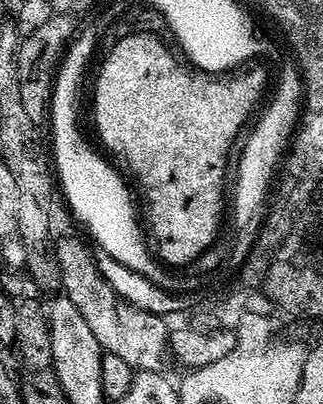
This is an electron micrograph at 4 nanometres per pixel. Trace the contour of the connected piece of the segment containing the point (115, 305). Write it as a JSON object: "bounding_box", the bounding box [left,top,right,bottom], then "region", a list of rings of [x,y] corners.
{"bounding_box":[91,288,171,372],"region":[[[111,288],[111,294],[103,298],[97,298],[95,306],[91,308],[91,330],[97,332],[99,340],[103,340],[102,351],[106,354],[119,356],[125,363],[131,364],[134,372],[138,370],[159,370],[164,371],[165,354],[170,353],[169,335],[171,326],[168,326],[166,319],[159,314],[152,314],[137,308],[135,304],[129,303],[116,294]]]}

